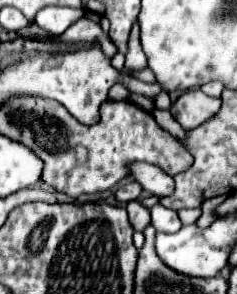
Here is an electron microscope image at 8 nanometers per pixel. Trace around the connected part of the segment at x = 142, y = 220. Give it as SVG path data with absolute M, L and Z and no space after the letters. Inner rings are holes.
M141 200L129 202L129 204L127 204L127 212L129 212L129 222L133 224L135 230L143 232L143 230L149 226L149 222L151 222L151 218L149 218L149 208L145 208L145 206L141 204Z

